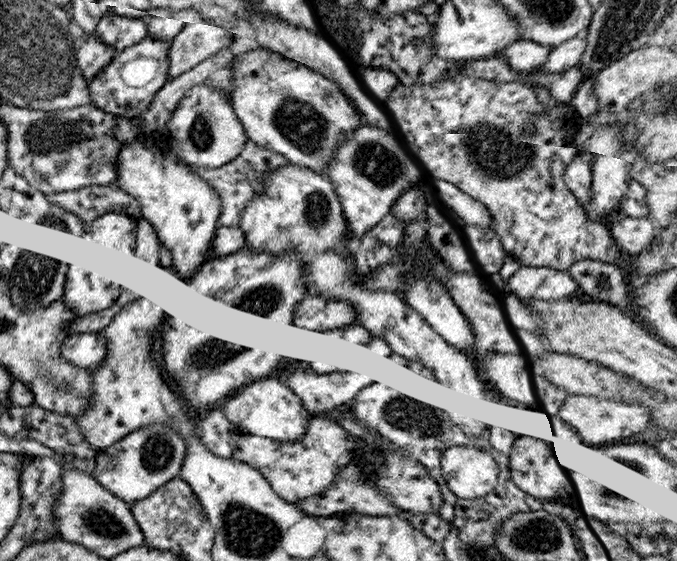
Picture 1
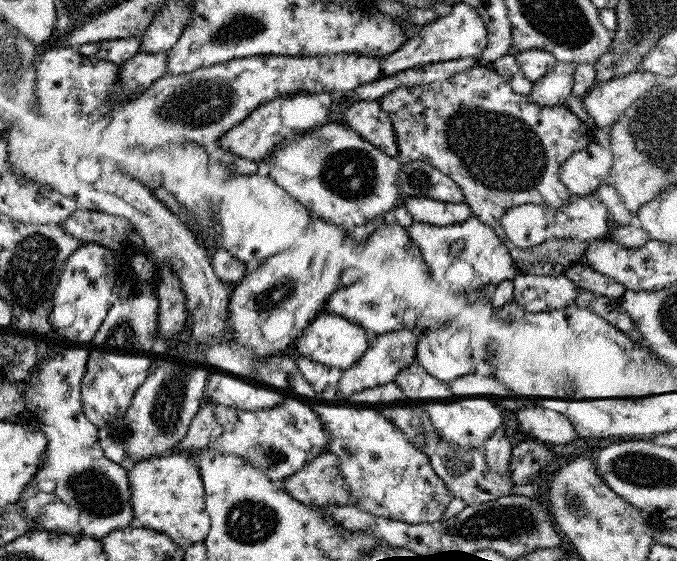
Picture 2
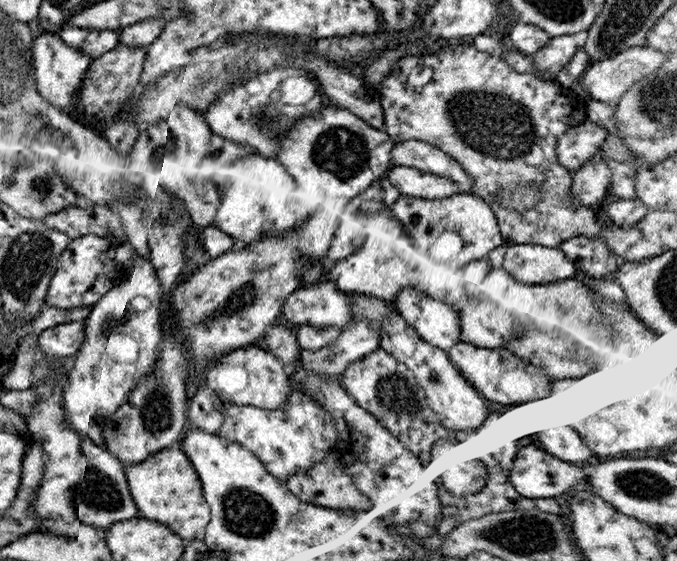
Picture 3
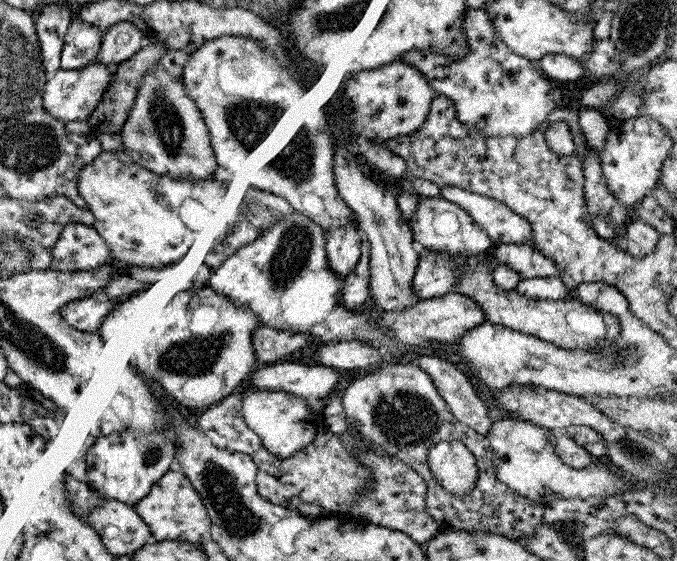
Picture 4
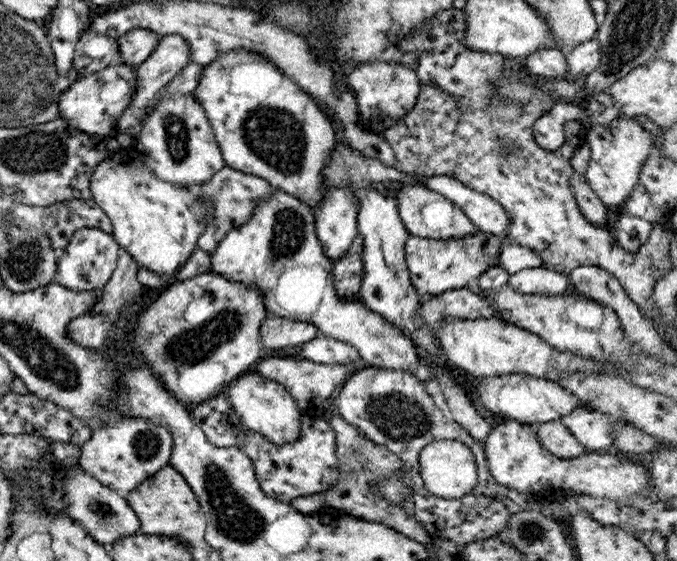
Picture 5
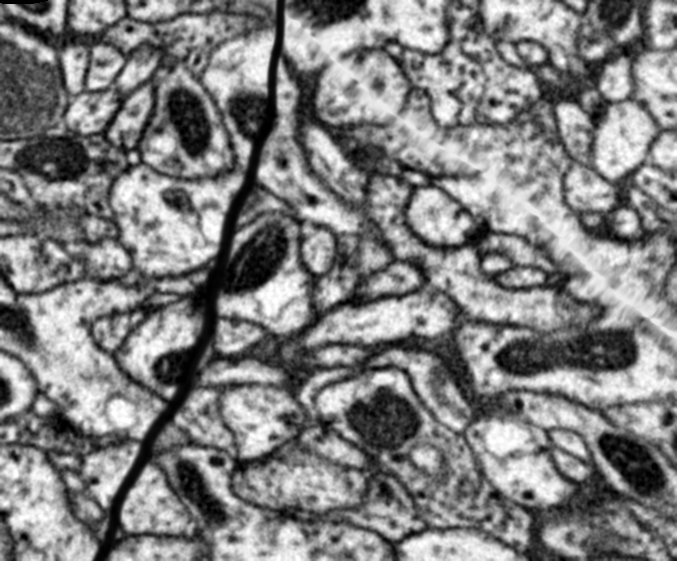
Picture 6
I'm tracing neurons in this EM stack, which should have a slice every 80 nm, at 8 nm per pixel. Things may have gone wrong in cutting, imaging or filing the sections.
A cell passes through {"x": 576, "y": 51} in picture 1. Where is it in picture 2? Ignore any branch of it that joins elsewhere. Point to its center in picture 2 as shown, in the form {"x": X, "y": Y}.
{"x": 551, "y": 90}

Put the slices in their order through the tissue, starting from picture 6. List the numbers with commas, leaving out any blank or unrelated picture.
6, 4, 5, 1, 3, 2

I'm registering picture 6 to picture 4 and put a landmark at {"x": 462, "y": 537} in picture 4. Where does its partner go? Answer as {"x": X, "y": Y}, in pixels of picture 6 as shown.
{"x": 445, "y": 541}

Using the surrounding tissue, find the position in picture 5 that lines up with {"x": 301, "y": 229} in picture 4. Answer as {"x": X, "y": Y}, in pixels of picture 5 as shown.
{"x": 290, "y": 217}

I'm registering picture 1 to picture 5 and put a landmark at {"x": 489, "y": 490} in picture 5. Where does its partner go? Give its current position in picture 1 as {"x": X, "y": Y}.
{"x": 508, "y": 491}

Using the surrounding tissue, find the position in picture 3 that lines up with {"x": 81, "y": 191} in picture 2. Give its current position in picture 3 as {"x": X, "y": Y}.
{"x": 76, "y": 187}

